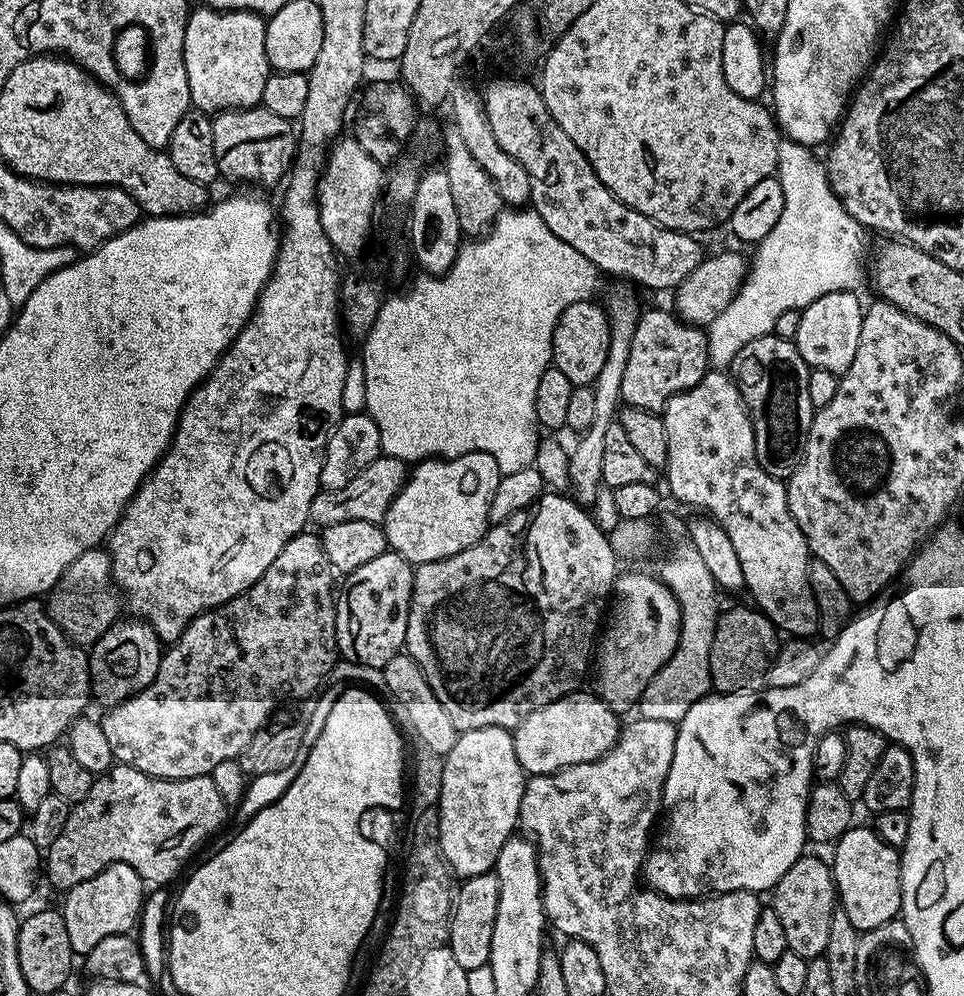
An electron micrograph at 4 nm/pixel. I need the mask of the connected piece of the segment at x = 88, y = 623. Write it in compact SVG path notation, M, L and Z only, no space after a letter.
M103 547L86 550L86 554L74 558L70 566L58 578L58 582L47 593L46 607L52 621L74 644L91 646L102 638L117 623L116 616L122 612L122 600L112 578L112 558Z

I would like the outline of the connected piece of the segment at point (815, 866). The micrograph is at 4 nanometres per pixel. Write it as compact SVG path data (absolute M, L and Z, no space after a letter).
M811 854L800 856L771 889L771 896L770 908L782 922L788 948L794 950L794 954L802 954L808 961L823 957L826 942L830 942L830 920L838 906L836 879L832 877L829 861L819 860Z

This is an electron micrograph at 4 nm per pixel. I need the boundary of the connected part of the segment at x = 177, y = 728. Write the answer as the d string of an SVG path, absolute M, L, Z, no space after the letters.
M305 530L305 531L303 531L303 532L300 532L300 533L298 533L298 534L297 534L297 535L296 535L296 536L295 536L295 537L294 537L294 538L290 538L290 542L286 542L286 546L282 546L282 554L278 554L278 558L274 558L274 562L270 562L270 570L266 570L266 574L262 574L262 578L258 578L258 582L254 582L254 586L250 586L250 590L249 590L249 591L248 591L248 592L244 592L244 593L243 593L243 594L241 594L241 596L235 596L235 597L234 597L234 598L233 598L233 600L231 600L231 601L230 601L230 602L226 602L226 603L225 603L225 604L223 604L223 605L222 605L222 606L218 606L218 607L217 607L217 608L211 608L211 609L210 609L210 610L209 610L209 611L208 611L208 612L204 612L204 613L203 613L203 614L201 614L201 615L200 615L200 616L199 616L199 617L198 617L198 618L194 618L194 619L193 619L193 620L192 620L192 621L191 621L191 622L190 622L190 626L186 626L186 630L185 630L185 631L184 631L184 632L183 632L183 634L181 634L181 636L179 636L179 638L177 638L177 639L176 639L176 640L173 640L173 641L171 641L171 643L169 643L169 644L168 644L168 645L167 645L167 648L166 648L166 651L165 651L165 652L164 652L164 653L163 653L163 655L161 655L161 657L160 657L160 665L159 665L159 666L158 666L158 674L157 674L157 675L156 675L156 676L155 676L155 678L154 678L154 679L153 679L153 680L152 680L152 681L151 681L151 682L150 682L150 686L146 686L146 687L145 687L145 688L144 688L144 689L143 689L143 690L141 690L141 692L139 692L139 693L138 693L138 694L137 694L137 695L136 695L136 696L131 696L131 698L129 698L129 700L123 700L123 701L122 701L122 702L121 702L121 704L114 704L114 705L111 705L111 707L109 707L109 708L108 708L108 709L107 709L107 711L105 711L105 712L108 712L108 713L106 713L106 714L105 714L105 716L104 716L104 717L102 717L102 716L100 716L100 717L99 717L99 720L98 720L98 721L99 721L99 724L100 724L100 726L101 726L101 728L102 728L102 733L103 733L103 734L106 734L106 739L107 739L107 741L108 741L108 742L110 742L110 750L112 750L112 751L113 751L113 758L114 758L114 761L116 761L116 762L119 762L119 763L122 763L122 764L125 764L125 765L126 765L126 766L134 766L134 770L142 770L142 774L150 774L150 775L151 775L151 776L153 776L153 777L154 777L154 778L162 778L162 779L163 779L163 780L181 780L181 779L182 779L182 778L198 778L198 777L199 777L199 776L211 776L211 774L212 774L212 771L213 771L213 770L214 770L214 766L218 766L218 765L219 765L219 764L220 764L220 763L221 763L221 762L226 762L226 761L227 761L227 760L235 760L235 759L237 759L237 758L239 758L239 757L240 757L240 755L241 755L241 754L242 754L242 750L246 750L246 746L250 746L250 738L254 738L254 734L255 734L255 733L256 733L256 732L258 732L258 731L260 731L260 729L261 729L261 728L263 728L263 727L265 727L265 725L267 725L267 724L268 724L268 723L269 723L269 721L271 721L271 720L268 720L268 719L270 719L270 718L271 718L271 716L272 716L272 711L274 711L274 710L275 710L275 708L276 708L276 707L278 707L278 706L279 706L279 704L280 704L280 703L282 703L282 702L283 702L283 700L304 700L304 699L306 699L306 698L307 698L307 696L308 696L308 695L310 695L310 694L311 694L311 692L312 692L312 691L313 691L313 692L312 692L312 694L311 694L311 696L312 696L312 695L313 695L313 693L315 693L315 692L316 692L316 691L317 691L317 689L319 689L319 688L320 688L320 687L321 687L321 685L323 685L323 684L324 684L324 676L325 676L325 675L326 675L326 674L327 674L327 672L328 672L328 671L330 671L330 670L331 670L331 668L332 668L332 666L333 666L333 664L335 664L335 662L337 662L337 660L338 660L338 653L337 653L337 651L336 651L336 598L337 598L337 593L336 593L336 592L335 592L335 591L334 591L334 584L333 584L333 588L332 588L332 576L333 576L333 577L334 577L334 569L333 569L333 566L332 566L332 563L330 563L330 562L329 562L329 560L328 560L328 559L327 559L327 558L326 558L326 554L325 554L325 553L324 553L324 551L323 551L323 550L322 550L322 542L321 542L321 541L320 541L320 538L319 538L319 535L317 535L317 533L316 533L316 532L315 532L315 531L312 531L312 532L313 532L313 533L312 533L312 532L311 532L311 531L312 531L312 530Z

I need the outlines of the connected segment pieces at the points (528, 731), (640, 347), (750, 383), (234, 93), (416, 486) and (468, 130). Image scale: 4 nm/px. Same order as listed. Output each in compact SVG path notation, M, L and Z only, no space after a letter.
M577 690L569 696L558 698L522 718L522 722L512 732L514 738L514 754L518 754L518 762L524 767L528 776L541 776L562 770L566 766L578 766L582 762L594 762L602 758L615 746L620 737L622 720L619 720L617 709L611 708L599 694L591 691Z
M652 308L649 310L641 311L640 321L636 323L636 329L634 330L634 339L630 341L630 358L626 358L626 371L622 373L622 390L620 391L620 399L629 408L641 408L647 412L654 412L657 414L663 413L664 408L670 402L670 398L674 398L678 394L682 394L686 390L690 390L694 386L698 386L698 382L702 382L702 378L710 370L708 363L708 333L703 327L688 324L684 320L680 319L676 315L675 311L669 310L668 312L664 308Z
M775 334L746 342L730 369L754 426L758 462L766 474L787 481L798 470L806 450L814 409L806 387L809 367L795 343Z
M193 7L186 22L184 61L193 109L215 114L228 108L257 107L270 75L265 17L256 12L220 12L217 8Z
M468 452L453 460L419 461L384 515L382 527L389 549L415 566L450 558L474 546L490 527L490 502L500 477L498 462L485 452Z
M457 87L450 97L451 104L451 123L458 130L458 134L462 134L462 139L466 142L470 154L477 159L478 166L482 166L482 170L486 170L486 174L490 174L490 182L494 182L494 190L498 190L501 201L509 209L523 209L532 199L530 176L526 174L526 168L520 162L510 158L510 154L506 154L506 150L502 150L502 146L498 146L498 138L494 138L494 130L490 130L490 122L486 122L481 93Z

